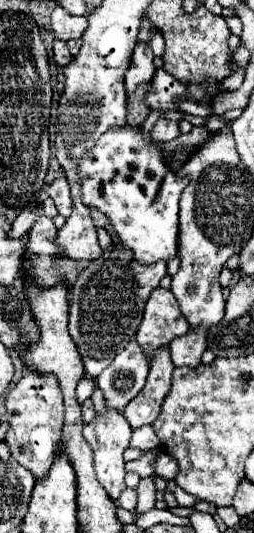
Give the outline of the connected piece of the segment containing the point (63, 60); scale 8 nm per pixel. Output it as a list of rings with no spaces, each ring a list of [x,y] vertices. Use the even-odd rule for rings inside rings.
[[[54,41],[54,63],[64,67],[64,65],[68,65],[68,61],[72,61],[72,55],[70,55],[66,43],[64,41]]]

